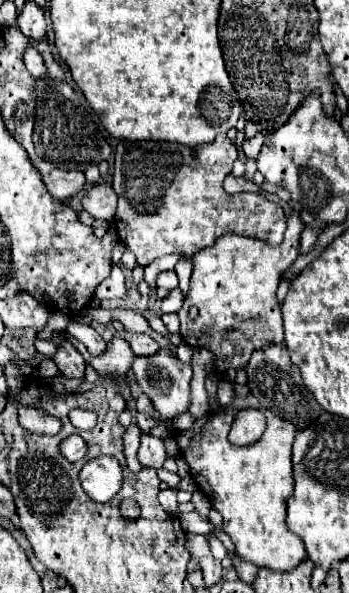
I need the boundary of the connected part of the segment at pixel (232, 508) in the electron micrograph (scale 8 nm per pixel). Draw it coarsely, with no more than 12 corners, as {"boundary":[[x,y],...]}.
{"boundary":[[235,394],[175,442],[237,554],[287,572],[307,556],[285,524],[297,428],[271,412],[227,440]]}

